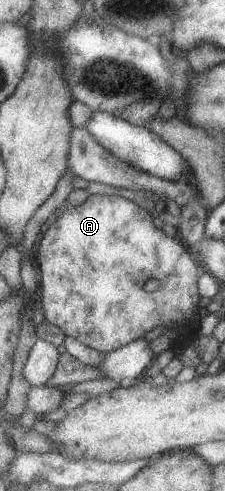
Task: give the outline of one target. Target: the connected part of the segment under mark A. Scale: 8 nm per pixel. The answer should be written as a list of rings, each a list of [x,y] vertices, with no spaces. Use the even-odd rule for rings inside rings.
[[[91,194],[88,196],[88,198],[78,206],[71,207],[70,209],[64,208],[58,213],[58,217],[55,219],[55,222],[49,227],[47,232],[44,234],[41,243],[39,245],[38,249],[38,261],[39,261],[39,267],[41,270],[41,288],[42,296],[40,298],[40,305],[41,308],[44,310],[44,315],[46,317],[46,321],[49,323],[55,324],[56,326],[59,326],[61,330],[65,332],[65,335],[67,337],[70,337],[71,339],[77,340],[79,343],[82,343],[84,346],[92,347],[94,350],[97,350],[101,354],[105,354],[110,351],[115,351],[116,349],[119,349],[120,347],[123,347],[124,345],[130,344],[132,341],[135,341],[136,339],[139,339],[140,337],[143,337],[147,332],[151,331],[157,326],[161,325],[168,325],[169,327],[177,327],[178,333],[180,334],[180,338],[172,345],[172,351],[170,353],[167,353],[165,357],[168,357],[169,354],[174,354],[174,351],[179,345],[182,345],[187,339],[190,339],[191,337],[197,336],[198,331],[198,322],[199,322],[199,316],[197,316],[198,313],[198,301],[200,299],[198,294],[198,287],[197,287],[197,278],[201,274],[200,265],[197,264],[195,261],[195,255],[188,249],[188,247],[181,241],[179,237],[170,238],[169,236],[166,236],[160,229],[155,228],[155,226],[152,225],[152,217],[145,211],[143,208],[140,208],[135,202],[131,202],[131,200],[123,199],[120,196],[103,196],[99,194]],[[149,278],[155,278],[155,281],[158,281],[160,283],[159,291],[149,290],[149,292],[145,292],[143,290],[143,284],[149,280]]]

